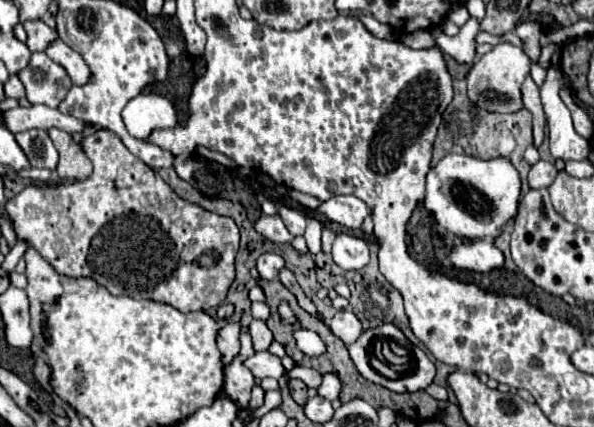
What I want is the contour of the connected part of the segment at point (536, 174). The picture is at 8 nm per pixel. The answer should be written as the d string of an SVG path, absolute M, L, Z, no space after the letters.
M539 161L531 167L529 171L529 187L539 189L539 187L549 187L553 179L557 177L557 169L549 161Z

